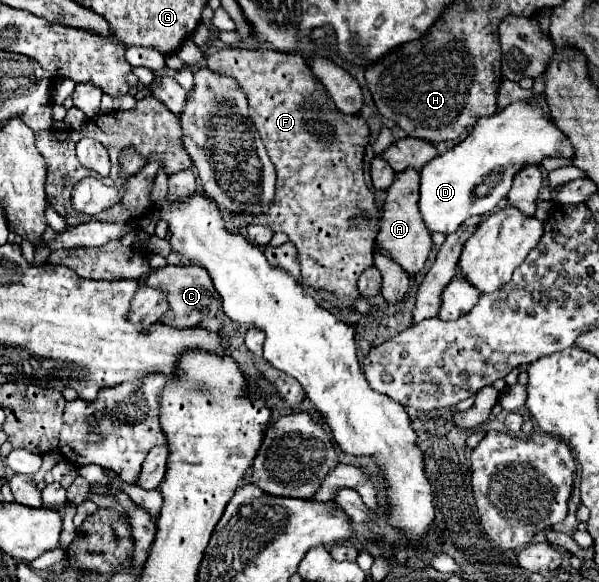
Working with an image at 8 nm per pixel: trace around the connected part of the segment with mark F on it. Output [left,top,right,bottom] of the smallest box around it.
[207,48,377,324]

